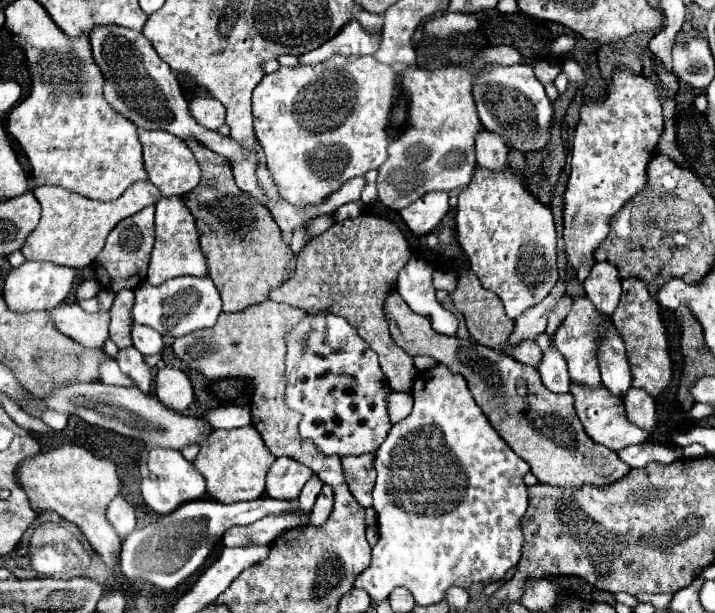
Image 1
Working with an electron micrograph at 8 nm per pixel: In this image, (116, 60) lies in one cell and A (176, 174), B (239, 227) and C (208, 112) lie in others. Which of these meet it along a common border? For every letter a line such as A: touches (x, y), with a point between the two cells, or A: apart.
A: touches (164, 130)
B: touches (217, 154)
C: touches (197, 121)

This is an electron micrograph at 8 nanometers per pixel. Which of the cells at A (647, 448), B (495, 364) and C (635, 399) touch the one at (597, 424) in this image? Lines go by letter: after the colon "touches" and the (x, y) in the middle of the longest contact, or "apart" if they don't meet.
A: touches (633, 444)
B: touches (585, 429)
C: touches (631, 421)

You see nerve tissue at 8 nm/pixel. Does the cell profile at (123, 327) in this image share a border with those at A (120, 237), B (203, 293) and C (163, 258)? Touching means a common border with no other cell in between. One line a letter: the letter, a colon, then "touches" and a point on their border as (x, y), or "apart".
A: touches (124, 288)
B: touches (133, 305)
C: apart

